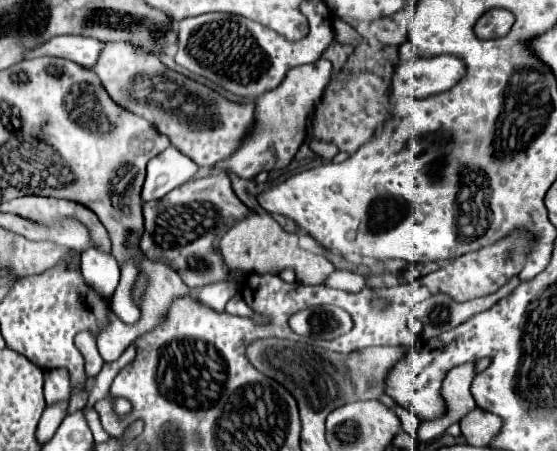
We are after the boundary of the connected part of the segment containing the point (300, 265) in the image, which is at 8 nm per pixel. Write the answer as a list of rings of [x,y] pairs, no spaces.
[[[251,209],[249,215],[245,215],[221,237],[217,251],[221,251],[219,255],[225,261],[225,269],[229,271],[243,269],[247,273],[254,271],[254,273],[279,274],[285,267],[291,267],[295,269],[297,279],[307,279],[307,283],[311,285],[325,283],[325,279],[335,271],[333,263],[327,257],[303,251],[297,245],[297,235],[285,233],[269,213],[263,213],[257,209]]]

